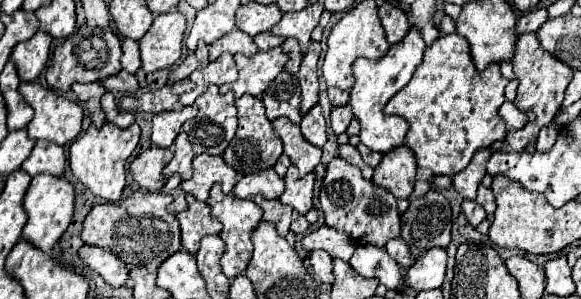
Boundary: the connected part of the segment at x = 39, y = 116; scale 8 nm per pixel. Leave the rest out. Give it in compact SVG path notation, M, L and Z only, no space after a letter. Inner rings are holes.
M30 81L30 83L20 83L18 93L30 103L30 107L34 109L34 119L28 123L28 135L30 139L38 141L38 139L48 139L56 145L66 145L70 141L74 141L80 133L80 125L82 125L82 107L58 93L54 93L52 89L40 85L38 81Z

